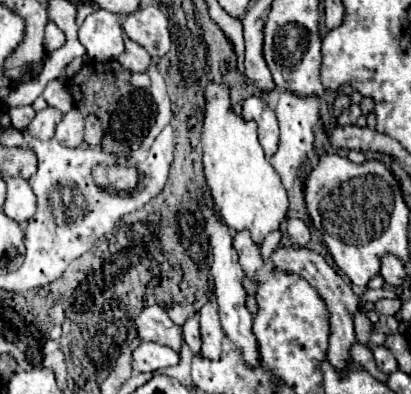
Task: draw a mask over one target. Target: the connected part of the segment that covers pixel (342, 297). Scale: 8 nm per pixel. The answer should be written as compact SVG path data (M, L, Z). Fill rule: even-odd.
M278 246L272 252L272 262L276 268L284 268L284 272L296 272L300 276L304 276L314 288L316 292L320 292L320 296L324 296L324 302L328 304L330 310L330 324L332 324L332 340L330 340L330 348L328 348L328 362L332 364L334 370L344 370L350 362L350 348L354 344L354 316L362 310L362 300L360 296L356 296L350 288L350 284L346 284L342 280L342 276L314 250L302 248L302 246Z

